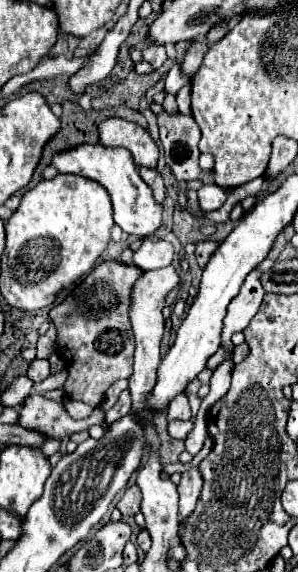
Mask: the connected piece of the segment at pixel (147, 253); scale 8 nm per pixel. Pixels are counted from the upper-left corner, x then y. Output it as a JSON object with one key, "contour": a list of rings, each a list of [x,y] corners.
{"contour":[[[147,237],[141,247],[133,253],[133,265],[147,271],[147,269],[161,269],[171,265],[173,261],[173,245],[163,239]]]}

